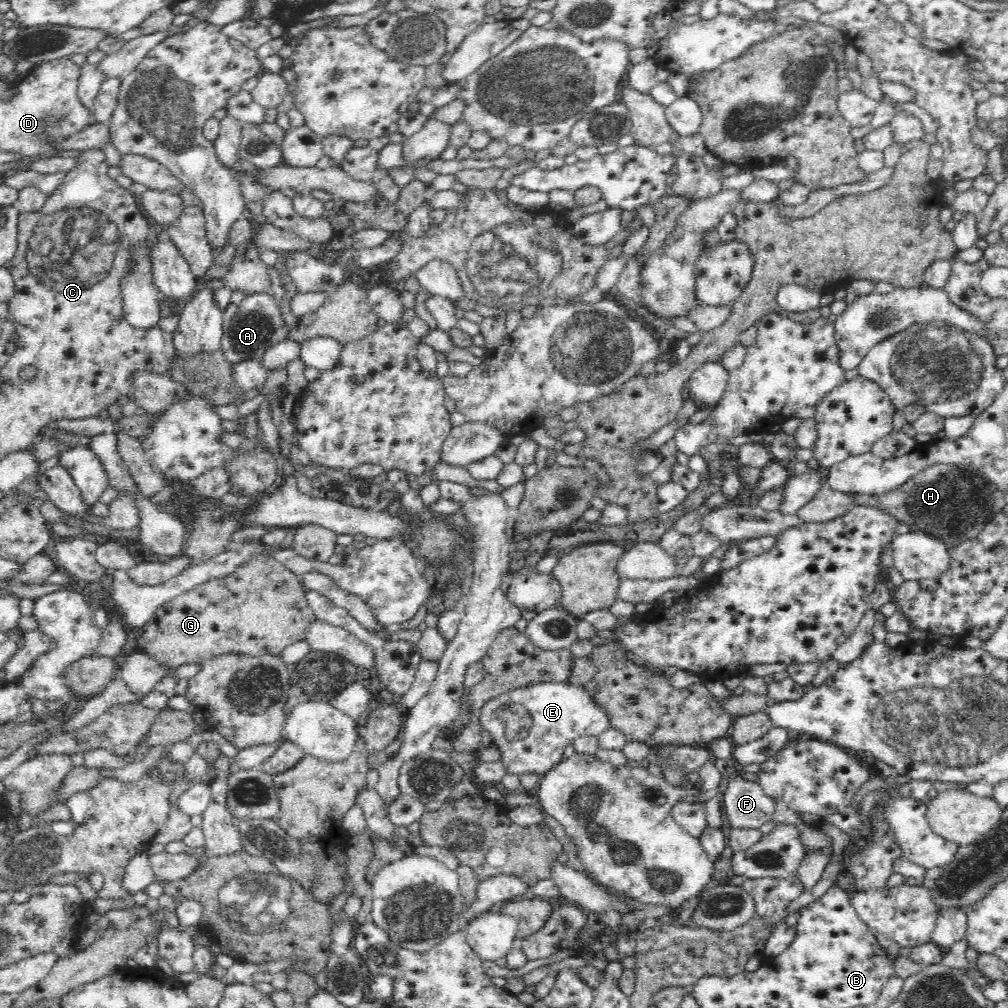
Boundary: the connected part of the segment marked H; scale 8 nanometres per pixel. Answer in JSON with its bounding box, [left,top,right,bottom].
[849,464,1006,548]

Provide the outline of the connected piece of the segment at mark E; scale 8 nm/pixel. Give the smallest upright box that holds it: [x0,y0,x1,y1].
[480,681,610,776]

